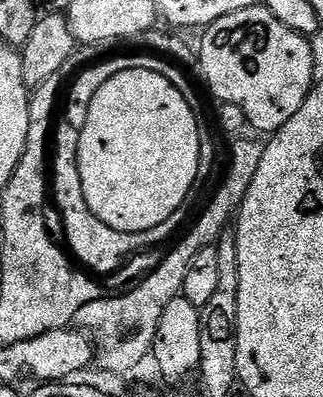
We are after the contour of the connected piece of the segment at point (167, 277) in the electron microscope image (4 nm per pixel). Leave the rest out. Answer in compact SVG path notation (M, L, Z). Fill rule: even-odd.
M260 140L239 141L232 147L231 166L228 167L219 190L212 195L211 202L196 219L195 226L187 234L184 232L170 246L172 249L168 251L167 258L136 289L131 289L120 297L101 295L93 303L81 307L74 324L91 338L95 348L94 360L97 365L99 361L105 372L127 373L130 369L137 368L146 357L148 360L152 356L157 339L157 327L161 323L161 315L165 315L165 307L169 307L173 299L181 296L185 287L185 274L189 272L193 259L197 259L201 251L212 248L219 238L228 232L230 225L227 224L230 221L232 224L239 208L243 206L245 195L253 183L253 175L257 175L257 167L261 167L263 146L264 142Z

